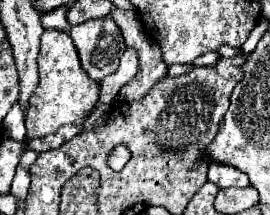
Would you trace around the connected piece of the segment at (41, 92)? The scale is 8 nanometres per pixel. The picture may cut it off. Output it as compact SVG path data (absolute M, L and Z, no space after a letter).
M46 29L42 33L38 71L40 71L40 83L36 87L36 93L32 95L30 109L26 113L28 139L38 139L56 133L62 125L78 125L90 115L90 111L100 101L100 85L84 73L76 53L76 45L68 31Z

